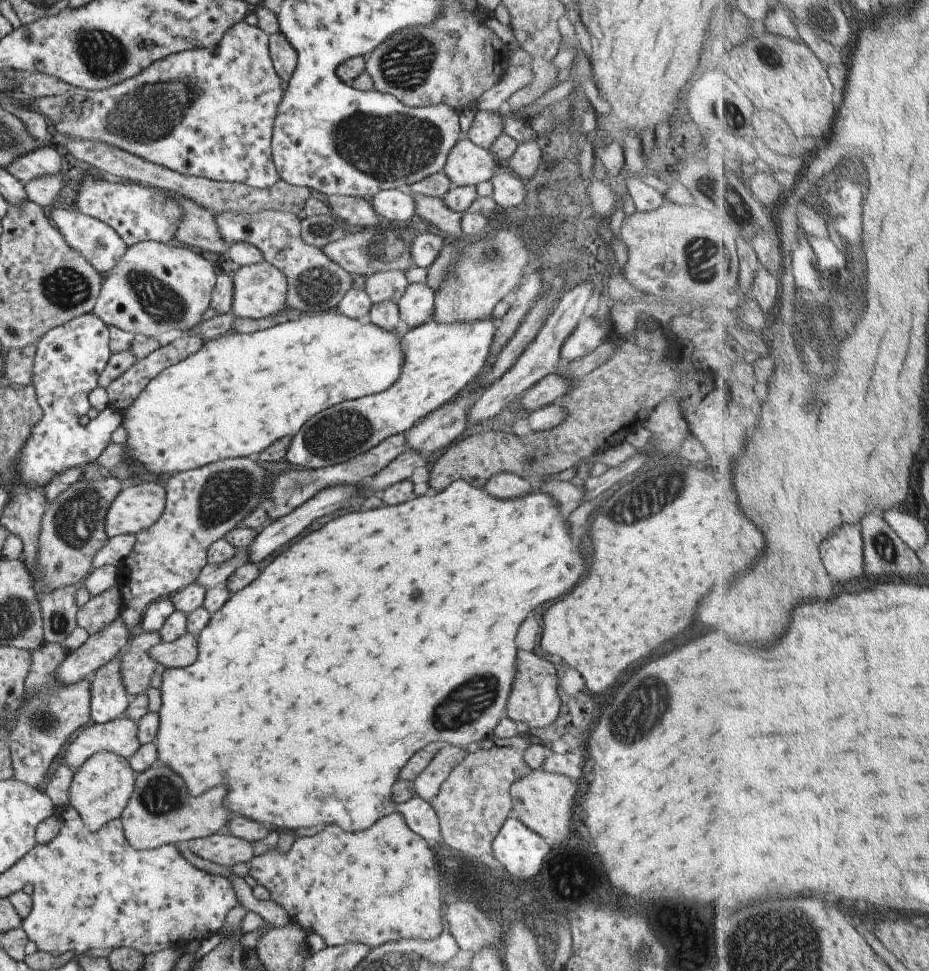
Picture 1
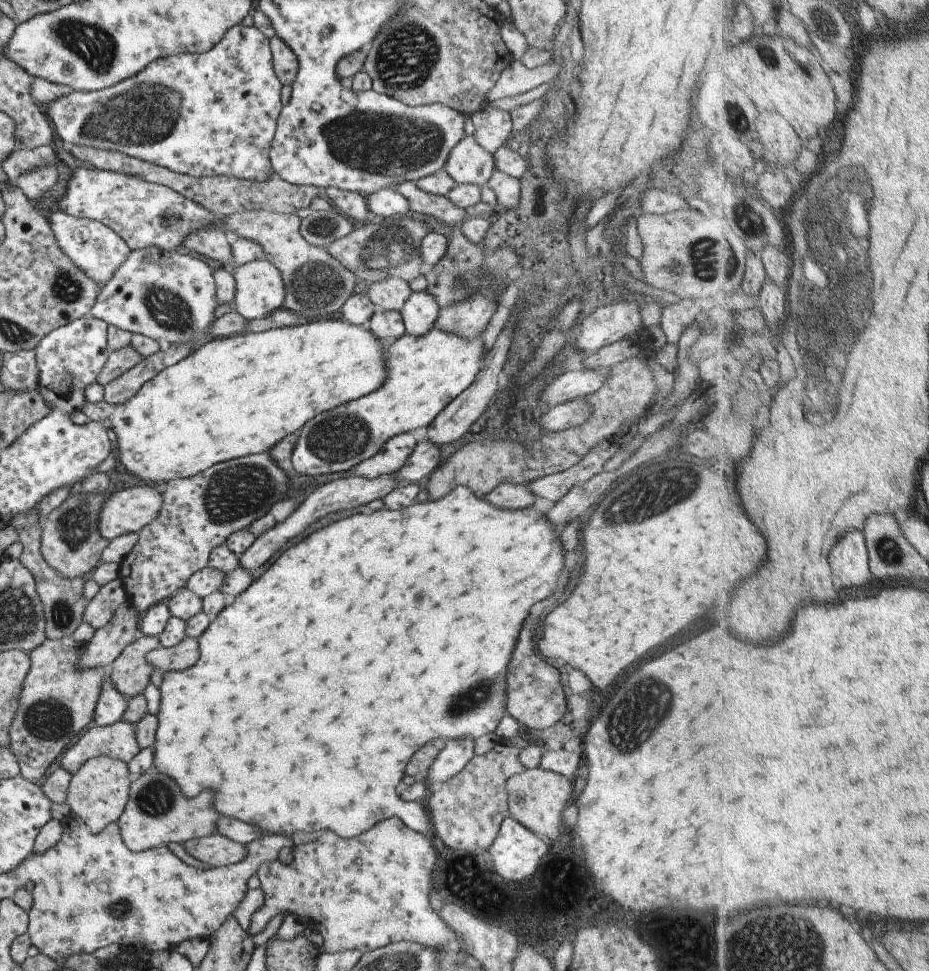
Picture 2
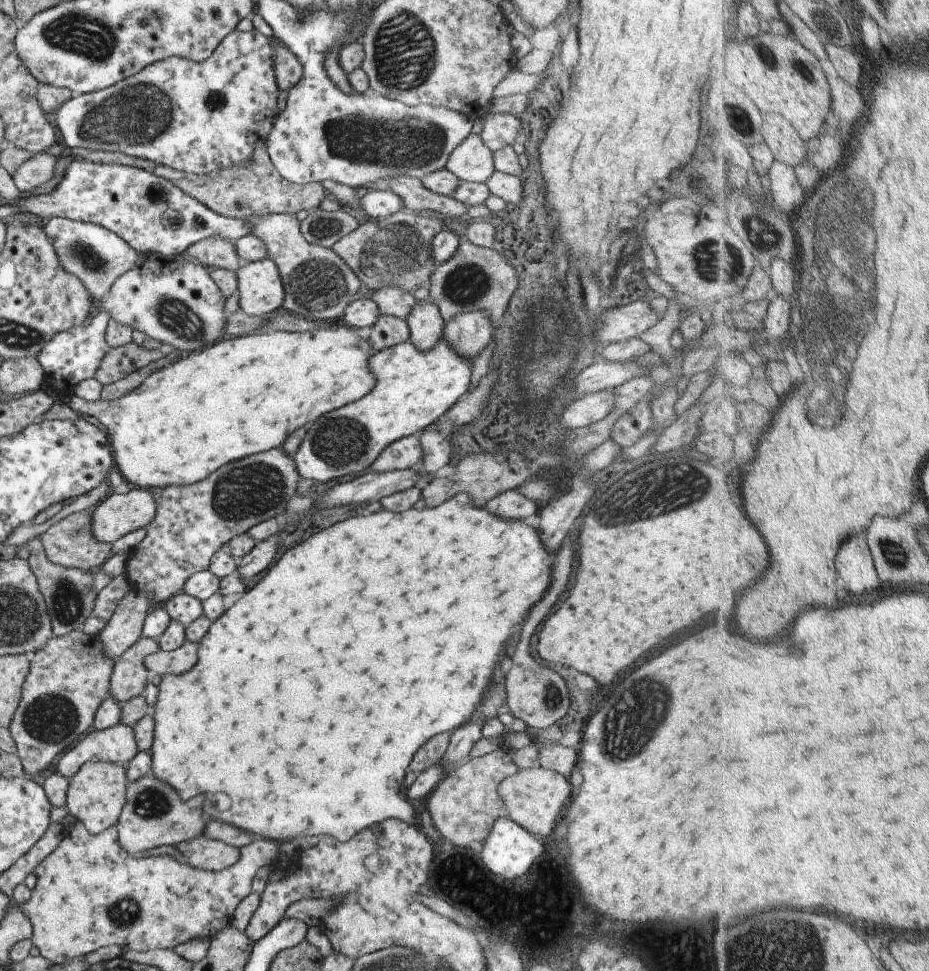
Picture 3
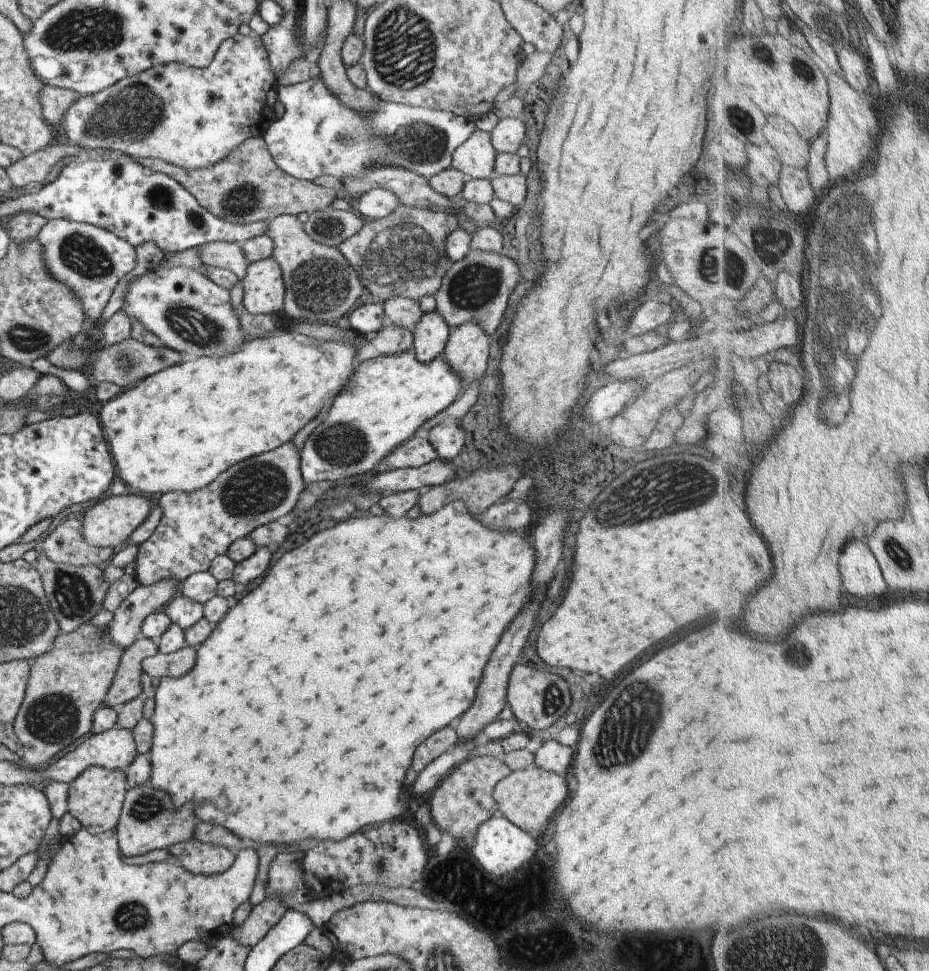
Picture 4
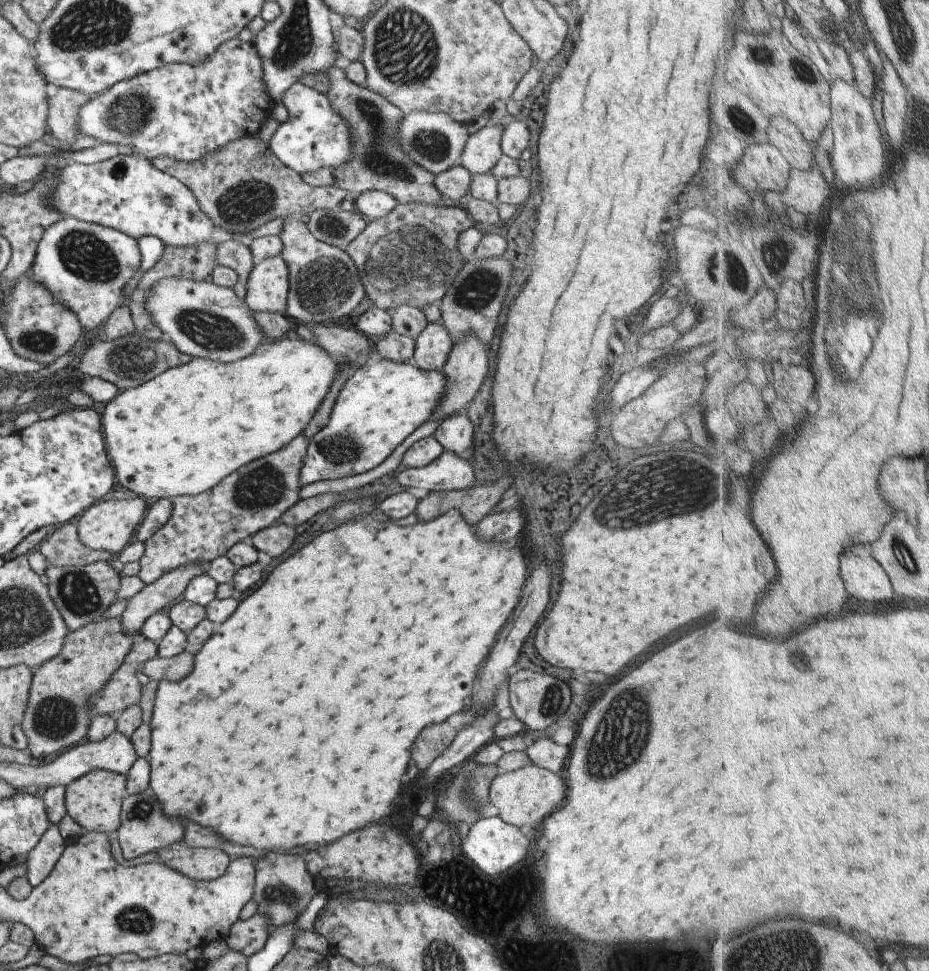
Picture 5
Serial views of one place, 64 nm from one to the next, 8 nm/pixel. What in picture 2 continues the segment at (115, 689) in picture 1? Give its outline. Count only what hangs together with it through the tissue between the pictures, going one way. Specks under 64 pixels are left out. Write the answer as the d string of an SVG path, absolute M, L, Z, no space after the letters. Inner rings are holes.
M106 674L101 682L101 692L99 692L99 698L97 698L93 711L93 724L101 728L115 724L121 719L125 706L127 706L125 698L113 688Z

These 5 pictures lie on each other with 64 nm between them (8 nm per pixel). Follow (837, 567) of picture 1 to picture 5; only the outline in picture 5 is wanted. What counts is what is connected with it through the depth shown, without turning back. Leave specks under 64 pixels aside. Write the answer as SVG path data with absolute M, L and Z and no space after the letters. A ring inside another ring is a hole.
M853 546L841 558L847 590L863 602L893 600L895 592L889 582L887 571L865 546Z

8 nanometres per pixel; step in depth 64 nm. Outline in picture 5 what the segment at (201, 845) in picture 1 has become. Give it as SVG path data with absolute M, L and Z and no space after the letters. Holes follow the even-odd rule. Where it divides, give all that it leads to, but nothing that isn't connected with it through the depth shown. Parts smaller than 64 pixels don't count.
M181 841L159 848L159 850L153 852L157 858L155 859L159 864L163 866L169 866L171 870L177 870L179 874L187 876L189 880L213 880L220 877L230 863L229 856L225 852L221 852L219 848L189 848L185 846Z

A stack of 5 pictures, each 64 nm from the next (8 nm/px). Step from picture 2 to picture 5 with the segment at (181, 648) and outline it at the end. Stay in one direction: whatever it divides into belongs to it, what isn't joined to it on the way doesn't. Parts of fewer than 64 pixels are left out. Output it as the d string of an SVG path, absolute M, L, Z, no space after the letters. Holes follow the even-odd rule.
M185 650L173 658L153 657L141 666L142 677L148 680L167 680L167 682L179 682L183 676L191 672L193 653Z

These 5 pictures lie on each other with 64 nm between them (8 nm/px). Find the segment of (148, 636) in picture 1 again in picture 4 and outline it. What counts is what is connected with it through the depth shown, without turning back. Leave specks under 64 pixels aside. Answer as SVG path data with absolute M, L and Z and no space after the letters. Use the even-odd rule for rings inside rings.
M143 636L135 639L121 654L101 706L116 710L135 697L142 696L141 689L145 686L139 682L141 674L144 673L141 661L157 653L158 648L154 641Z

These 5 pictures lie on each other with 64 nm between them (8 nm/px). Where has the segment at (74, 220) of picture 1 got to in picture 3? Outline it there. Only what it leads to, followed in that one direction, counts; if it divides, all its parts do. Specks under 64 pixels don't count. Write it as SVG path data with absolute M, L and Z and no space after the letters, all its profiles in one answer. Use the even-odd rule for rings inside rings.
M55 217L46 220L42 229L43 234L51 242L51 248L57 256L57 262L61 264L61 268L67 274L75 276L87 288L92 306L96 306L103 300L103 296L109 292L115 278L119 278L123 272L127 272L137 260L138 253L120 236L90 222Z

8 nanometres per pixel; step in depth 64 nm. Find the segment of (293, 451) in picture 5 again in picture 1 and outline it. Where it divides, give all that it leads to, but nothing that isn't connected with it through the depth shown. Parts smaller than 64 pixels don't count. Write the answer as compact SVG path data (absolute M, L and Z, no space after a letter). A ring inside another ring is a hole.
M239 457L223 459L213 464L206 464L195 470L171 475L165 483L165 506L161 516L145 530L137 532L131 552L116 566L117 584L121 594L119 613L123 626L131 633L138 630L144 610L157 599L169 598L182 586L192 583L193 578L206 565L207 549L215 540L221 540L225 534L241 524L241 520L261 501L267 500L267 488L273 474L267 473L255 458Z

